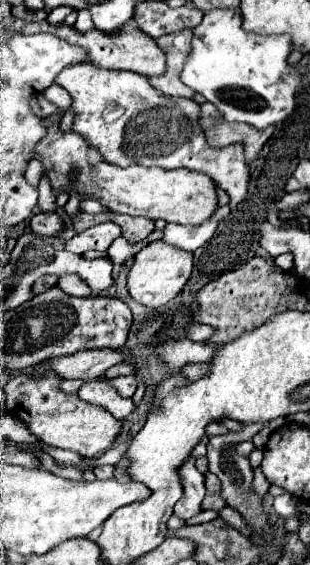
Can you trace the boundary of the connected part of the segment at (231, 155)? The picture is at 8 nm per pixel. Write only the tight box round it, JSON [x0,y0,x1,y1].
[57,64,249,210]

